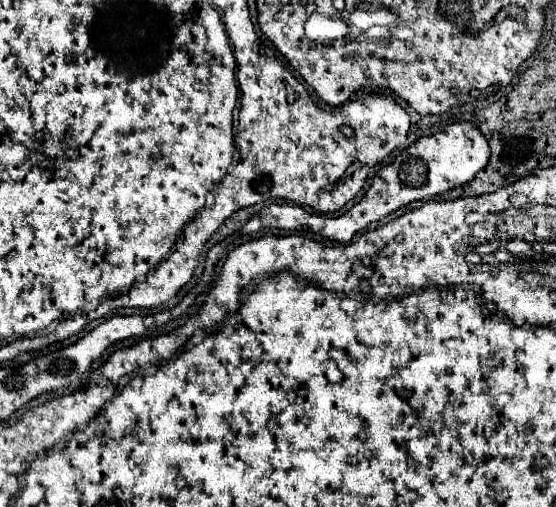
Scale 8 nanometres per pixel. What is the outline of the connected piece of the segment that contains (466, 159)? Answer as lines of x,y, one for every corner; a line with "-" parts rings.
453,123
447,129
431,135
421,137
415,145
403,149
393,163
385,165
373,179
371,187
367,189
365,197
355,203
347,213
343,215
319,215
309,213
297,205
269,205
263,207
253,219
247,221
243,227
243,233
255,233
263,227
275,227
275,229
303,229
309,227
315,233
321,233
329,239
335,239
339,243
349,243
351,237
365,229
371,223
381,221
389,213
397,211
403,205
409,205
413,201
425,201
429,197
441,195
449,189
461,187
469,183
479,169
483,169
489,161
489,143
481,135
481,131
471,123

